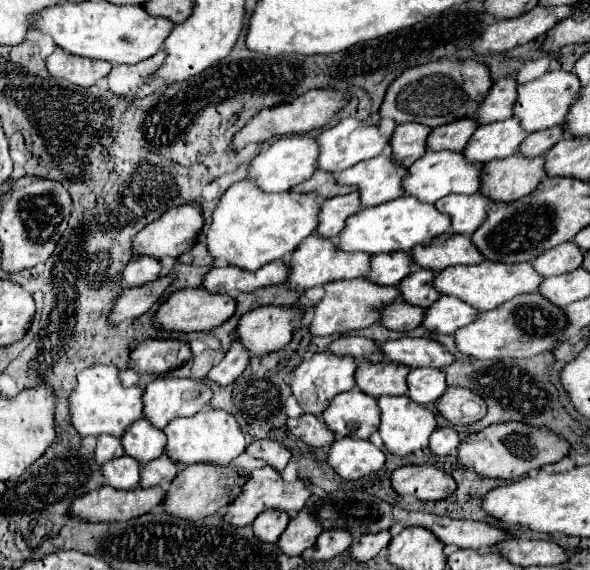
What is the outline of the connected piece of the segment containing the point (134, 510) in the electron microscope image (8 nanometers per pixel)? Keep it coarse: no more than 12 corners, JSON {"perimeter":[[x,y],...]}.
{"perimeter":[[104,485],[72,503],[84,521],[128,521],[164,503],[164,487]]}

